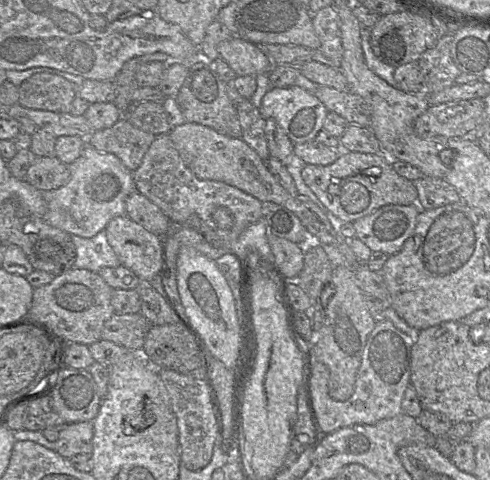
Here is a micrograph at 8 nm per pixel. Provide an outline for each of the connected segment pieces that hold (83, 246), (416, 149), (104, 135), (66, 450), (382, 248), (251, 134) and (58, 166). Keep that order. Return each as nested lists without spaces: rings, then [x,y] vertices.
[[[102,230],[91,238],[71,235],[76,248],[73,267],[96,273],[104,267],[118,267],[121,262],[107,241],[106,231]]]
[[[334,1],[331,5],[341,21],[343,57],[340,70],[346,77],[348,90],[361,96],[371,106],[370,129],[378,139],[382,153],[391,160],[401,160],[413,165],[423,176],[444,179],[454,159],[454,152],[448,147],[449,138],[421,138],[414,133],[413,122],[430,105],[423,93],[409,93],[392,87],[367,67],[361,46],[364,29],[352,12],[353,4]]]
[[[122,117],[113,126],[93,131],[87,144],[100,152],[115,155],[131,172],[140,166],[155,136],[134,126]]]
[[[92,421],[66,424],[59,432],[56,441],[56,452],[64,458],[78,454],[89,454],[93,451],[94,427]]]
[[[418,204],[383,206],[353,222],[355,237],[361,240],[372,252],[383,252],[389,257],[399,252],[406,240],[412,235],[418,214]]]
[[[243,98],[236,108],[242,129],[241,138],[266,161],[270,157],[265,136],[266,119],[250,99]]]
[[[34,157],[25,180],[41,192],[56,190],[70,179],[69,166],[57,157]]]

